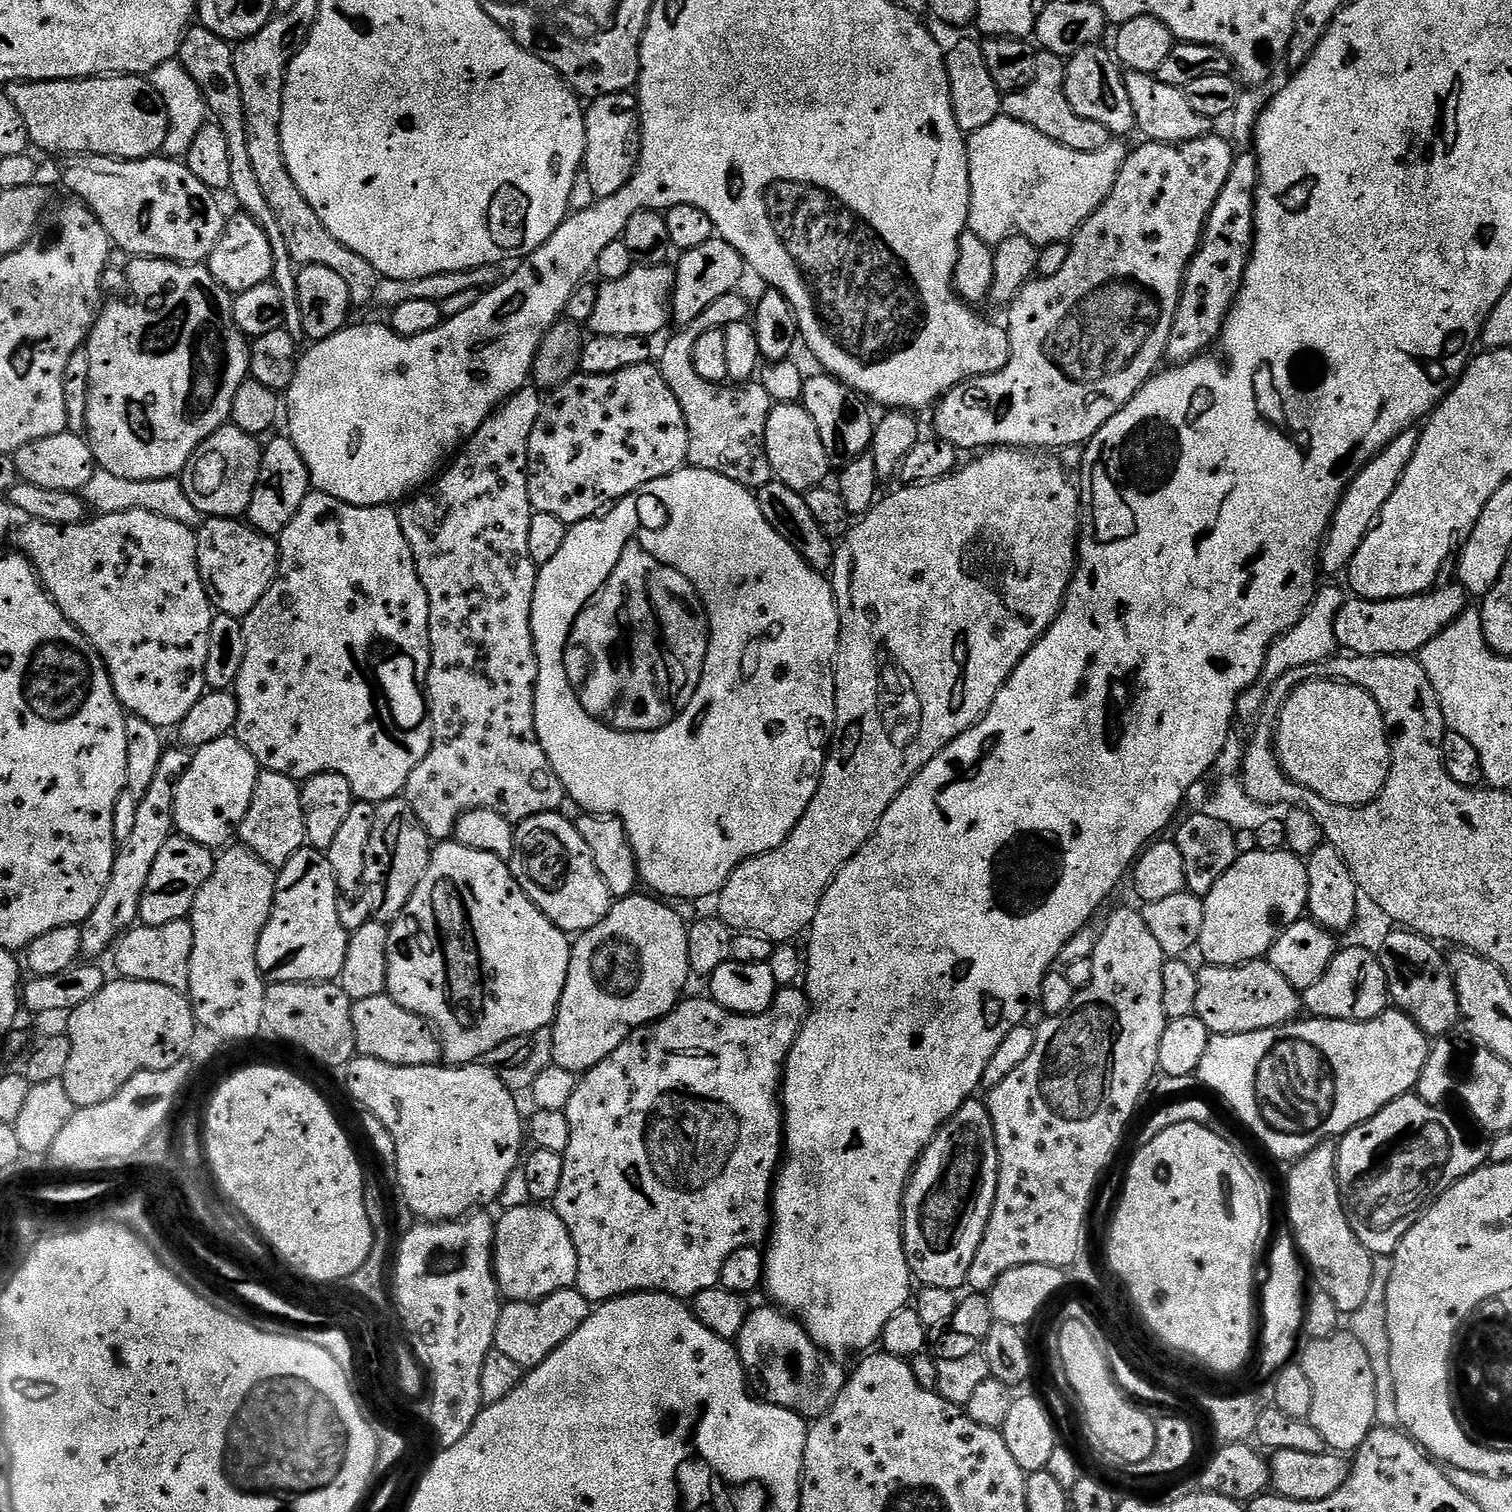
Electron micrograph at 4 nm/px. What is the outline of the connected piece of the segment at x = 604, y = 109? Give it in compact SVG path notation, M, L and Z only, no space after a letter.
M631 93L595 97L585 109L586 150L583 175L597 199L616 194L632 176L640 156L638 100Z

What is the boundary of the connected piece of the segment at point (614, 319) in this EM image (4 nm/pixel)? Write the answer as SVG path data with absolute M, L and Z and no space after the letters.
M663 264L634 266L626 278L603 281L598 287L598 302L587 327L598 336L642 336L653 338L670 324L672 292L676 289L675 267Z

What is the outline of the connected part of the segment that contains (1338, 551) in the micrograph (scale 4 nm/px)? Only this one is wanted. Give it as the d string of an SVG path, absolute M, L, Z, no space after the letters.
M1407 428L1394 442L1390 442L1383 450L1365 464L1361 472L1352 480L1352 485L1344 491L1340 505L1332 515L1332 525L1328 527L1328 534L1322 545L1322 568L1328 572L1343 573L1354 558L1358 546L1366 538L1366 534L1376 523L1380 512L1386 506L1390 494L1398 486L1406 466L1410 466L1410 458L1414 458L1414 450L1418 446L1419 431L1416 428Z

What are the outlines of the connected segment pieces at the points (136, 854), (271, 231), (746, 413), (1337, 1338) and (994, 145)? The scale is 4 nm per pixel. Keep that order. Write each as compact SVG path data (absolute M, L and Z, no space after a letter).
M184 746L165 747L160 760L155 761L156 773L148 784L148 789L139 793L136 805L138 815L133 832L125 840L119 841L114 858L114 870L110 874L110 882L98 902L94 906L94 914L79 925L82 934L80 955L84 958L100 958L104 951L111 949L116 941L137 923L140 915L142 894L146 890L146 882L150 878L150 870L154 870L154 861L158 858L162 846L174 834L176 819L174 818L174 802L176 787L190 766L193 753Z
M194 26L185 33L178 59L181 64L186 66L187 73L194 78L195 84L202 90L211 117L226 135L226 142L229 143L231 193L234 194L241 207L239 209L245 215L254 218L262 226L267 238L270 239L272 282L282 293L284 327L298 344L303 343L307 336L305 323L302 322L301 306L298 304L296 264L289 253L289 246L285 235L282 234L282 228L278 225L278 220L274 216L273 210L270 209L269 202L266 201L258 178L255 177L254 166L251 165L250 152L246 143L245 108L236 74L235 51L229 41L222 39L208 28Z
M739 291L722 294L715 302L710 302L698 318L689 324L681 324L676 333L658 352L658 367L662 378L666 378L666 386L674 390L674 398L678 398L678 406L682 406L682 414L686 418L688 431L687 463L698 470L710 470L714 474L722 474L722 478L730 478L730 482L738 482L742 487L755 490L766 486L772 479L770 458L766 454L766 422L770 418L773 400L763 394L757 396L731 396L719 384L708 384L706 378L694 370L694 342L706 334L706 330L726 327L730 322L742 322L750 316L750 304L740 297Z
M1337 1334L1321 1340L1308 1340L1305 1343L1304 1357L1298 1363L1306 1370L1306 1378L1310 1378L1310 1386L1314 1390L1314 1406L1310 1410L1308 1420L1322 1434L1325 1445L1337 1454L1352 1454L1362 1446L1362 1442L1377 1427L1376 1422L1376 1375L1374 1366L1370 1366L1370 1354L1362 1348L1350 1334Z
M1003 114L997 116L994 122L990 122L990 126L982 126L982 130L971 133L967 137L967 142L968 169L970 170L970 210L968 211L967 231L978 234L978 238L982 238L982 242L993 246L1001 244L1007 236L1014 235L1030 238L1030 242L1034 242L1037 246L1062 244L1071 241L1076 231L1091 218L1094 210L1098 210L1098 206L1102 206L1102 202L1110 194L1110 190L1118 178L1118 170L1122 170L1124 159L1129 153L1129 149L1127 147L1123 148L1120 145L1123 143L1120 142L1109 142L1102 150L1094 150L1093 152L1070 150L1066 146L1062 146L1058 142L1046 138L1046 134L1038 134L1038 130L1034 130L1034 126L1026 126L1022 122L1014 122L1009 116Z

